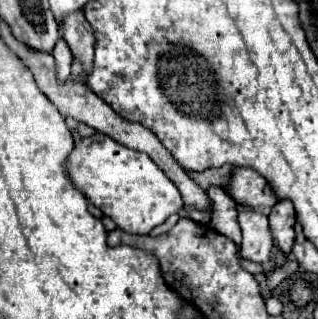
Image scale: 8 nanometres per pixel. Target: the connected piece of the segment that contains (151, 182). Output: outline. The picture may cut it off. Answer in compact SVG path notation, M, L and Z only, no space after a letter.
M99 132L75 144L75 150L67 160L67 170L85 198L127 234L149 234L185 206L175 184L147 154L131 150Z

